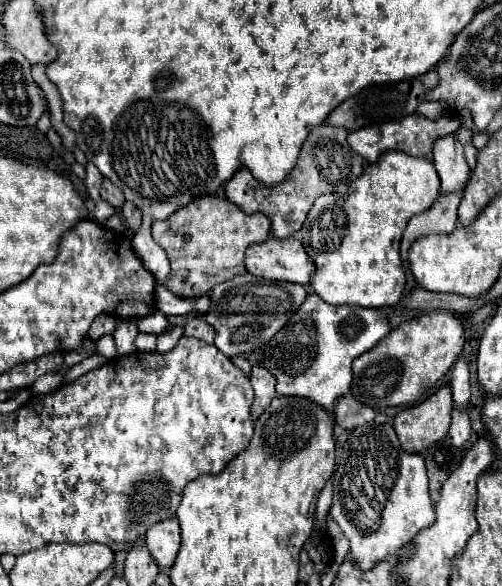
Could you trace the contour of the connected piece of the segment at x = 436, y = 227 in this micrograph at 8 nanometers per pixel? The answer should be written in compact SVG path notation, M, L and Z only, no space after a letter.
M460 193L440 195L428 211L424 211L424 213L420 213L414 219L408 221L408 227L406 227L404 237L400 241L400 255L402 255L402 261L404 261L404 269L408 273L408 287L406 287L404 293L410 293L410 289L414 287L414 279L410 277L410 265L408 265L410 245L420 237L442 233L442 225L448 225L448 233L452 233L452 229L456 227L456 221L458 221L456 211L458 211L460 199L462 199Z

